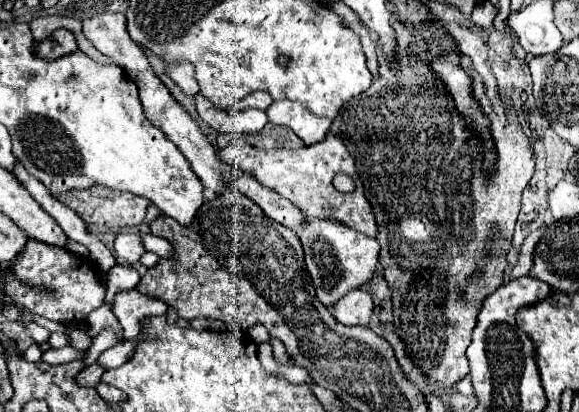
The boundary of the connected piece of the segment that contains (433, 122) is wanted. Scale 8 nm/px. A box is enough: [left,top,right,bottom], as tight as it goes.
[331,47,535,387]

